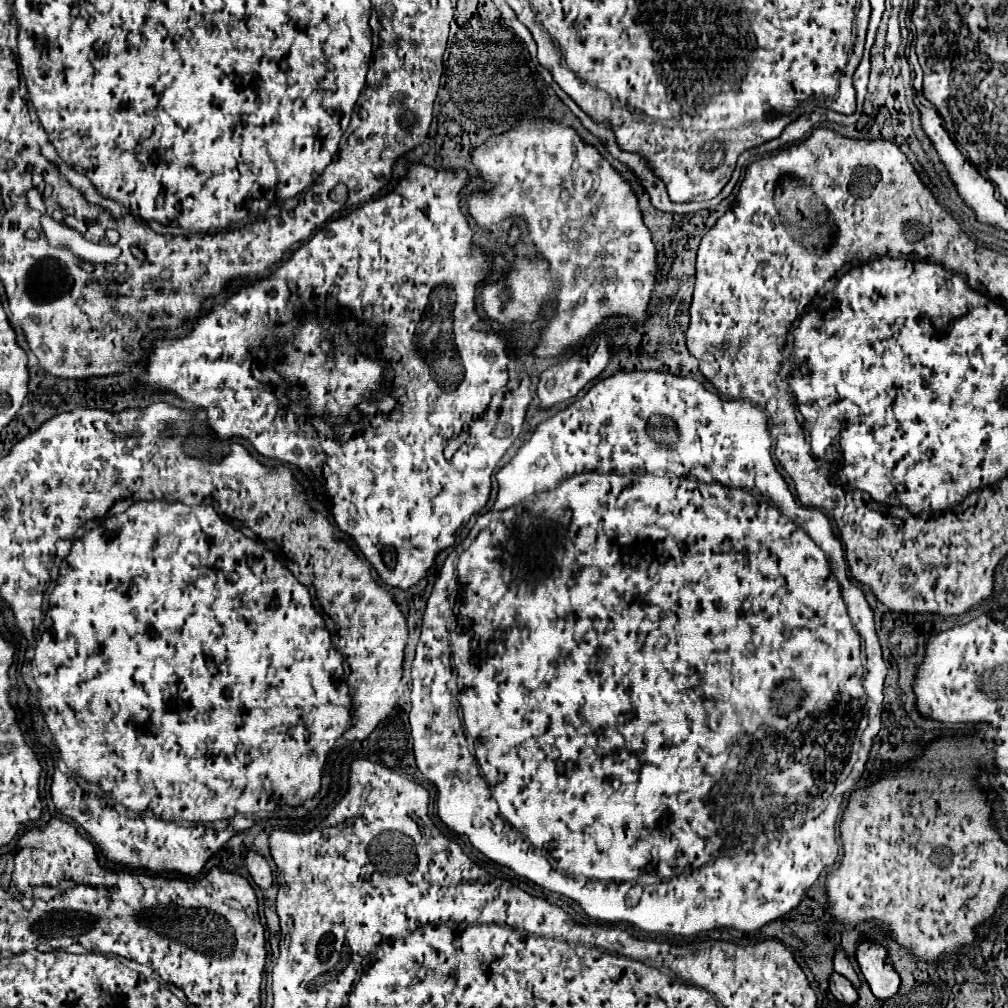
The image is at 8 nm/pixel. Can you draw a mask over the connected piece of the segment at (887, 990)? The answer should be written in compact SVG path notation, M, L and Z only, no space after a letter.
M860 943L858 951L856 951L856 959L858 959L862 975L866 977L876 999L886 1001L896 995L896 991L900 987L900 977L892 969L884 947L872 945L872 943Z

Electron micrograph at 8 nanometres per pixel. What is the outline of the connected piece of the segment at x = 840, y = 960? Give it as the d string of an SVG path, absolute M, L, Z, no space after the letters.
M836 951L836 955L834 955L834 971L840 973L840 975L844 975L856 989L860 989L860 979L854 973L854 969L852 969L848 957L844 955L844 951Z

